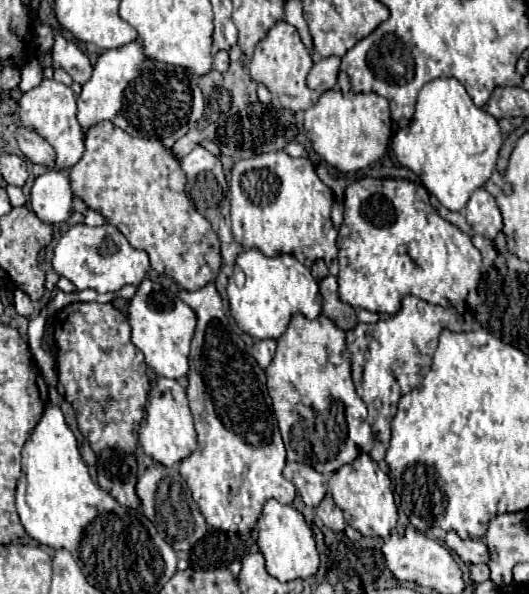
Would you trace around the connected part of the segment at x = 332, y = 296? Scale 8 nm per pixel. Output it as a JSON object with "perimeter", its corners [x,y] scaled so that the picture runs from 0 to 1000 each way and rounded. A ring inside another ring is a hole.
{"perimeter":[[[618,463],[603,476],[603,483],[607,483],[607,497],[611,497],[611,530],[622,534],[648,557],[667,554],[675,547],[671,520],[641,503],[641,493],[637,493],[637,466],[633,463]]]}

